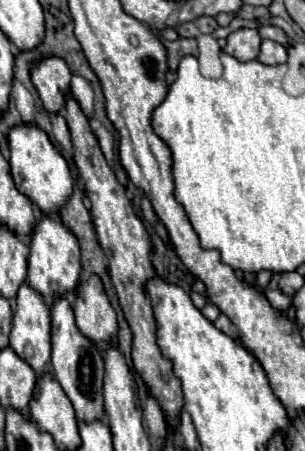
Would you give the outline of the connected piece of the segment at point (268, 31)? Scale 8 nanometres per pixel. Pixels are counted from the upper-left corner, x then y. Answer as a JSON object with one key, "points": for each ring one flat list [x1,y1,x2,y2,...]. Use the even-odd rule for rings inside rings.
{"points":[[271,24,259,26,259,34,261,34,261,38,269,38,269,40,275,40,275,42,281,42,283,46,289,46,285,32,281,28,277,28,277,26,271,26]]}

